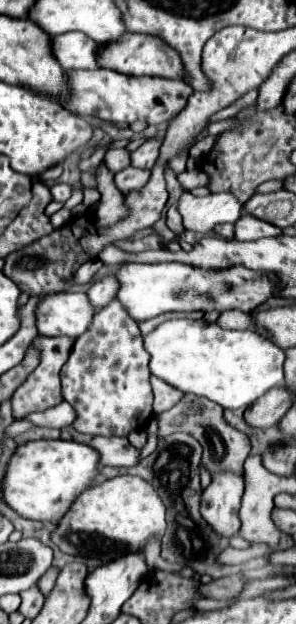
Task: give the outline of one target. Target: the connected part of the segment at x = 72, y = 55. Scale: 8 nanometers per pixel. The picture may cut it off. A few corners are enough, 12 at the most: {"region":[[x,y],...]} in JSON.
{"region":[[85,33],[53,37],[65,69],[97,69],[97,41]]}

